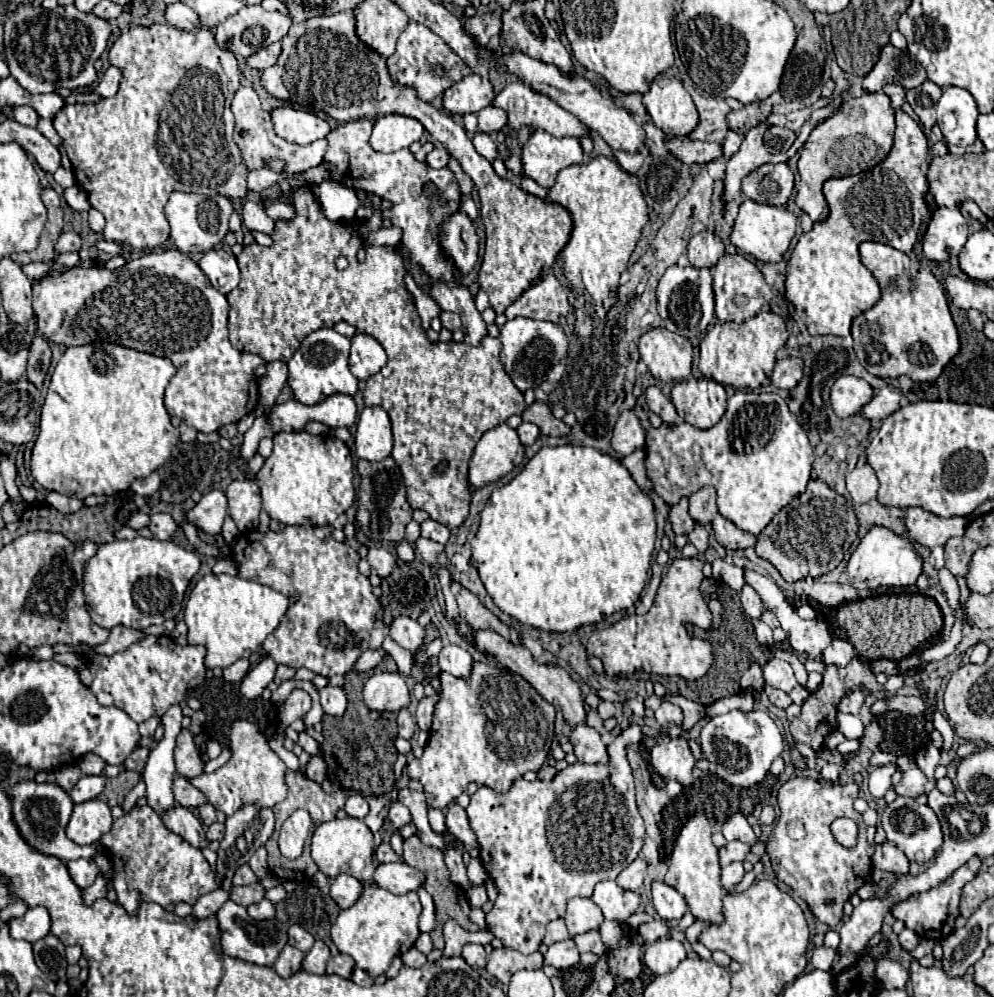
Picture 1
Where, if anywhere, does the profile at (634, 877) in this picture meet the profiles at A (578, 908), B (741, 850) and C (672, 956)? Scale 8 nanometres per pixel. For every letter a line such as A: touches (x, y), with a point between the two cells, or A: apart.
A: apart
B: apart
C: apart

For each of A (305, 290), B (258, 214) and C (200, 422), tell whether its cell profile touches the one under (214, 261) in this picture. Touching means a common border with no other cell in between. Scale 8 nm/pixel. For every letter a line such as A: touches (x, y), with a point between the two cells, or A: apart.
A: touches (239, 273)
B: apart
C: touches (210, 282)

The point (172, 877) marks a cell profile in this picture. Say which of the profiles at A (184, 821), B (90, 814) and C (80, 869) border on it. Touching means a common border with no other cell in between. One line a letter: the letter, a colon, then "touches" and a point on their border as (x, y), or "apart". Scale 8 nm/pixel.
A: touches (177, 833)
B: touches (108, 831)
C: touches (92, 883)

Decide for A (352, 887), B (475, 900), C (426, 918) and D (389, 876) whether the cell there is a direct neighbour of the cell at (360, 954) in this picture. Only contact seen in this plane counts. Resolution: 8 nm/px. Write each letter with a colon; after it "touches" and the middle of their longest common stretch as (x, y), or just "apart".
A: touches (356, 901)
B: apart
C: touches (420, 913)
D: touches (391, 891)

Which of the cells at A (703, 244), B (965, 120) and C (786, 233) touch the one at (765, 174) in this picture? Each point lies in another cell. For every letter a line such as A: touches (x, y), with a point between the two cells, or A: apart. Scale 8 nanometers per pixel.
A: apart
B: apart
C: touches (764, 203)

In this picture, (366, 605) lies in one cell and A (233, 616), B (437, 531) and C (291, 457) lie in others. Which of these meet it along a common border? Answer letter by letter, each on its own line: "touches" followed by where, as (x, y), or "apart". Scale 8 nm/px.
A: touches (277, 591)
B: apart
C: touches (307, 524)

